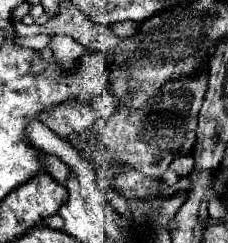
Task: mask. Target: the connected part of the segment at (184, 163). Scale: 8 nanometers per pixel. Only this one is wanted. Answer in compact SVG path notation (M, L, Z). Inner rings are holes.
M187 154L187 156L179 156L179 158L175 158L173 162L171 162L171 168L179 174L179 176L187 176L189 172L193 172L193 156L191 154Z

